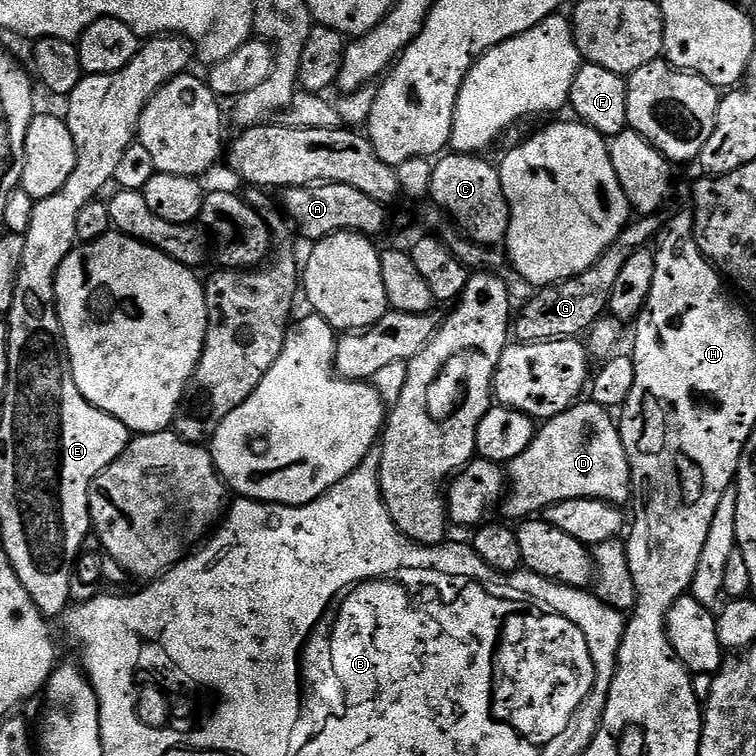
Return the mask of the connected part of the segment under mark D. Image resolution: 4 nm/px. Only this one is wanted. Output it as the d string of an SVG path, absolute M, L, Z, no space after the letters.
M577 402L558 414L552 420L545 420L536 429L536 437L513 460L507 461L506 480L510 487L502 500L502 509L512 522L520 522L525 518L535 517L543 513L552 504L574 498L590 498L605 500L608 504L624 506L634 496L632 471L626 450L622 446L622 438L613 413L607 408L591 402Z

